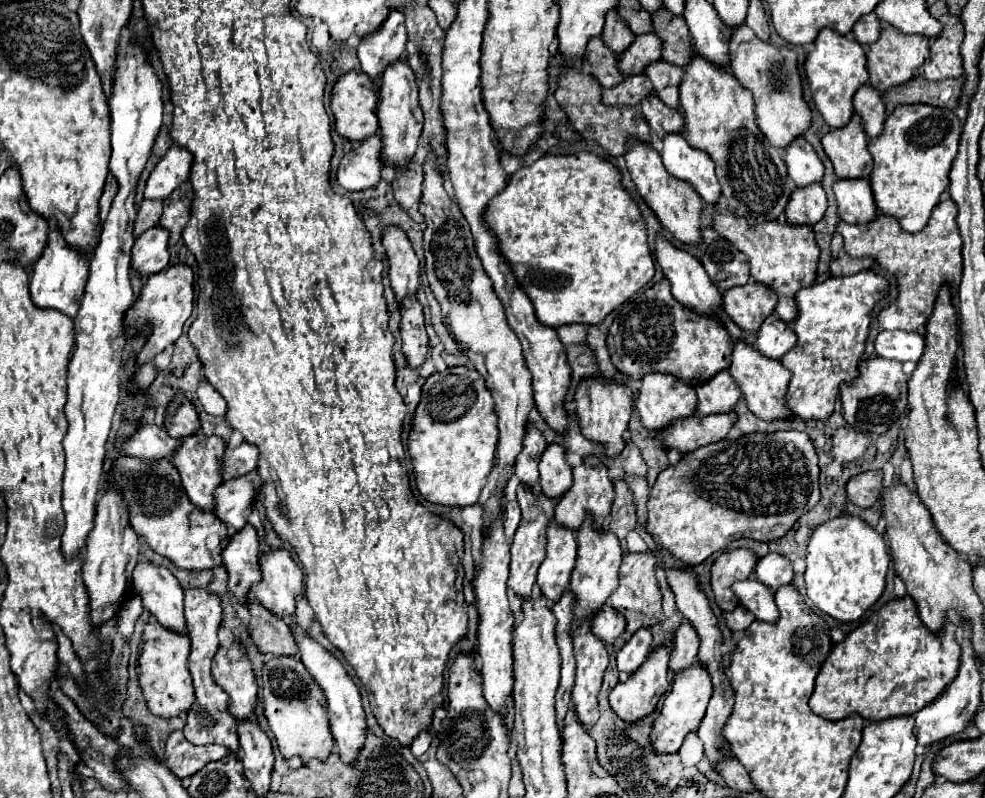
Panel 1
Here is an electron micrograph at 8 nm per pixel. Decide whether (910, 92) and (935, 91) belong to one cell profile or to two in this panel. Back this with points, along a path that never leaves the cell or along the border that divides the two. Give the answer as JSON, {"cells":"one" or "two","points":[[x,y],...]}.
{"cells":"one","points":[[922,91]]}

